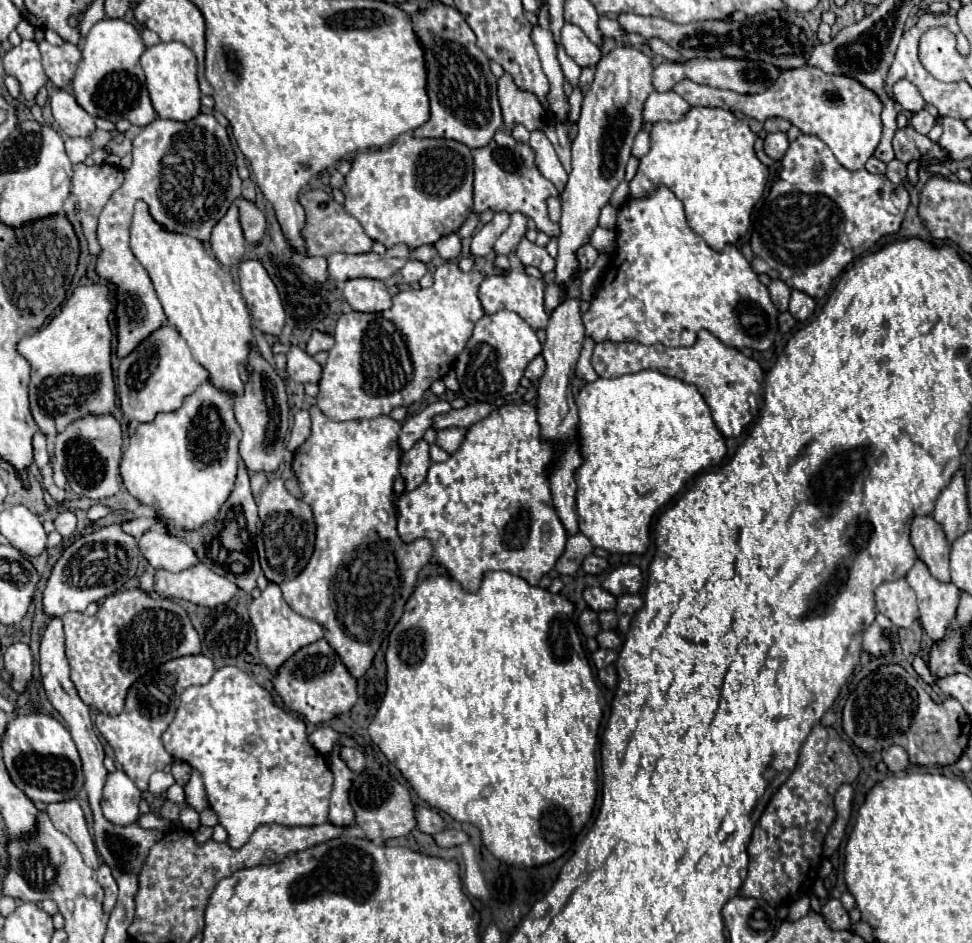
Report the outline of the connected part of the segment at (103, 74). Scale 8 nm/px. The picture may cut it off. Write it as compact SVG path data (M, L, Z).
M122 19L98 21L84 39L82 61L78 63L76 75L72 79L72 89L78 105L92 117L104 117L112 123L118 123L118 119L128 119L136 127L152 123L156 119L156 111L150 103L144 71L140 67L140 55L144 49L146 47L140 33L130 23Z

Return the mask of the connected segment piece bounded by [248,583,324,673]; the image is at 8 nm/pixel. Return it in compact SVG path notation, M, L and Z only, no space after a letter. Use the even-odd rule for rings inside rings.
M268 583L268 587L262 591L262 595L250 603L248 611L250 611L250 619L256 629L256 637L258 637L258 655L272 673L276 673L278 667L288 657L292 657L298 649L322 639L322 635L324 635L322 627L316 621L302 617L288 607L288 603L284 601L282 591L276 583Z

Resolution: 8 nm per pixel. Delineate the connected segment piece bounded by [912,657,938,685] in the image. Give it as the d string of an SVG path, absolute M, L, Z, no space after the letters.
M916 657L914 659L914 663L912 663L912 667L914 667L914 671L928 683L928 685L934 685L934 683L938 683L938 677L936 675L932 675L932 671L928 669L928 665L922 661L922 657Z

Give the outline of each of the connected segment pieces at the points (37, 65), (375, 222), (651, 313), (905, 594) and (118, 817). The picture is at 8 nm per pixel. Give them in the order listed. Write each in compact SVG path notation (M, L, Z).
M22 39L18 47L12 47L4 57L2 57L4 71L12 77L18 79L20 83L20 93L26 101L32 101L40 87L46 85L48 77L42 69L40 61L40 51L34 41Z
M402 133L388 149L362 151L352 159L352 169L342 185L344 209L358 219L366 235L384 247L404 243L414 251L422 245L434 245L440 237L456 233L472 211L472 153L466 145L450 139L416 139Z
M658 185L650 197L628 197L618 209L616 231L616 253L604 273L596 297L590 303L590 309L582 315L586 335L596 343L636 341L642 345L662 343L666 347L688 347L696 341L696 333L700 329L708 329L728 347L750 347L758 351L772 347L778 333L778 309L770 301L766 285L758 281L758 275L736 245L724 247L722 253L710 249L706 241L688 227L684 205L668 187Z
M906 579L882 583L876 589L876 609L896 627L910 627L918 619L916 593L906 583Z
M116 769L108 773L104 789L102 789L102 813L110 823L116 825L132 825L138 819L138 803L142 799L142 791L132 783L132 779Z

